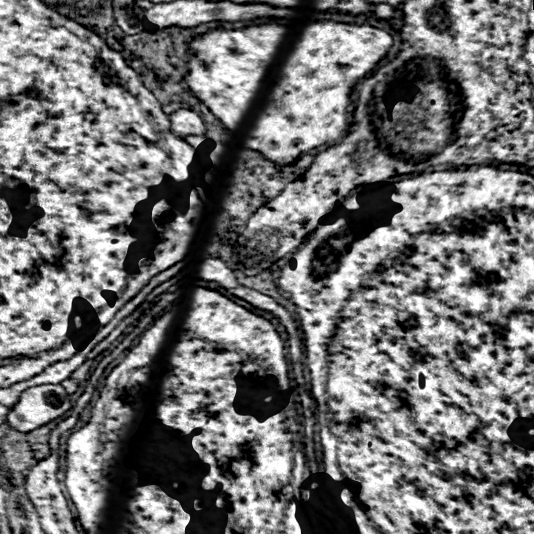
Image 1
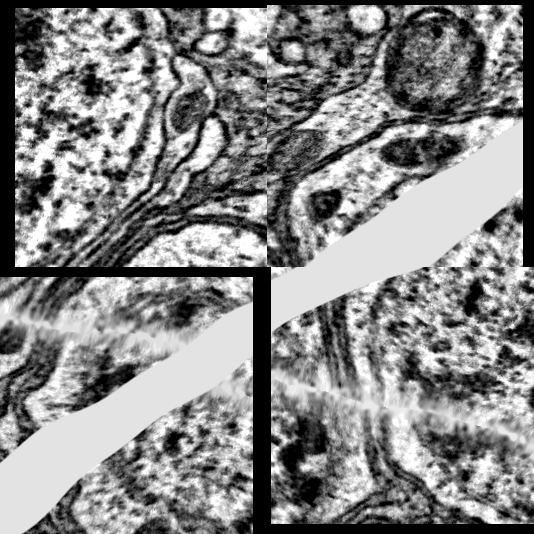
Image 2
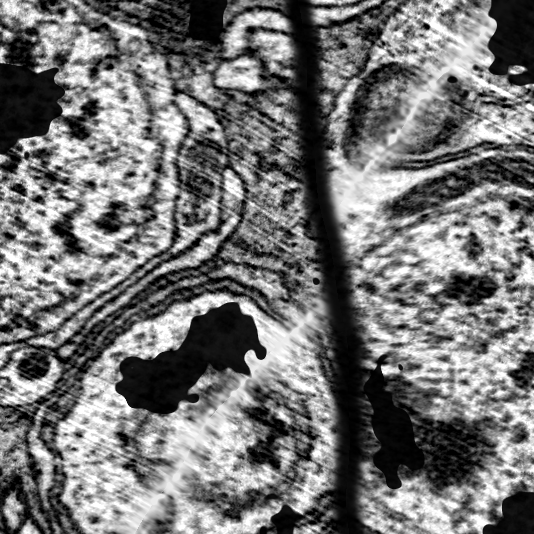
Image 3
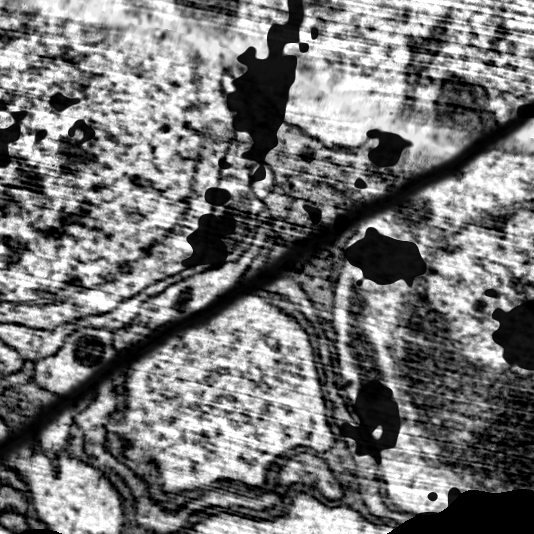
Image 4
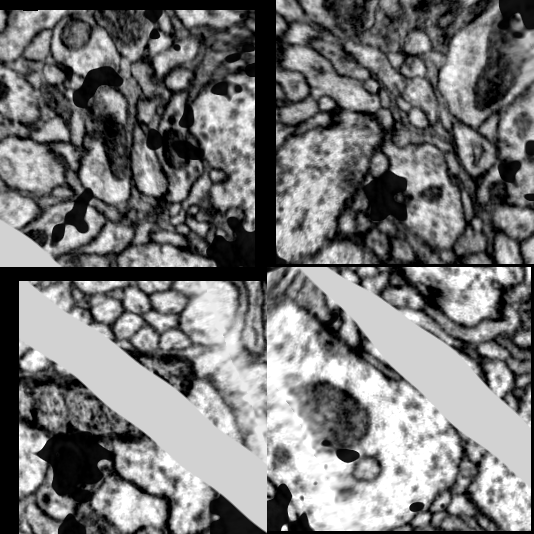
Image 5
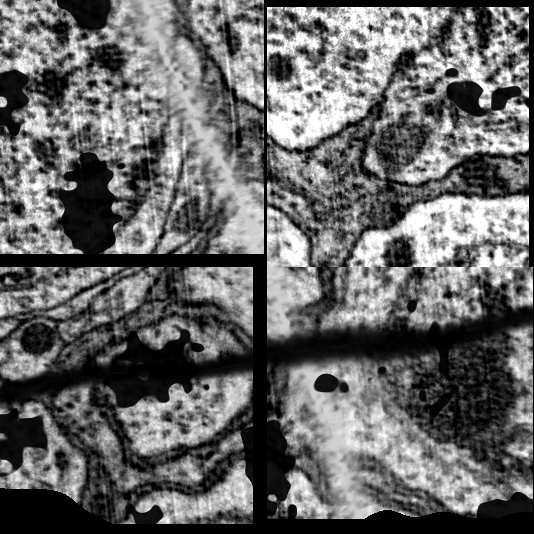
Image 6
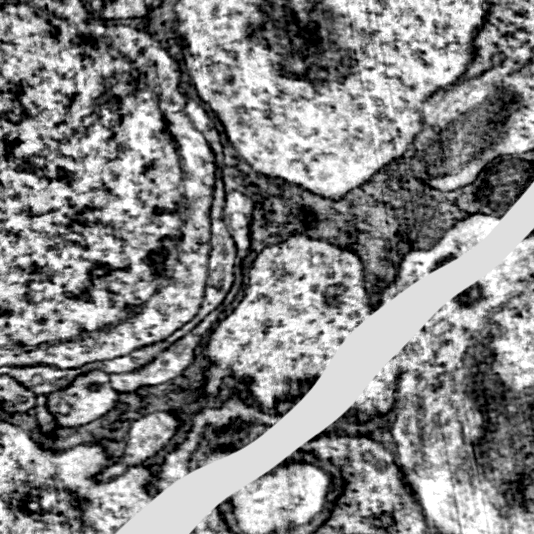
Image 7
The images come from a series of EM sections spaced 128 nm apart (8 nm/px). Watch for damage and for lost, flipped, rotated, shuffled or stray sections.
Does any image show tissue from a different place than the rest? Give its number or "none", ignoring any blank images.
5

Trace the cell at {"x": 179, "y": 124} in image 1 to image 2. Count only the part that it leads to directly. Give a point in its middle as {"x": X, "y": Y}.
{"x": 214, "y": 43}

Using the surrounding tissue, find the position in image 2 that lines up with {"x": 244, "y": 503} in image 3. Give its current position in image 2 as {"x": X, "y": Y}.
{"x": 236, "y": 507}

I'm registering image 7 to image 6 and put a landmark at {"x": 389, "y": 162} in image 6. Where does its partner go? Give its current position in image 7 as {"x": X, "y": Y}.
{"x": 421, "y": 181}

